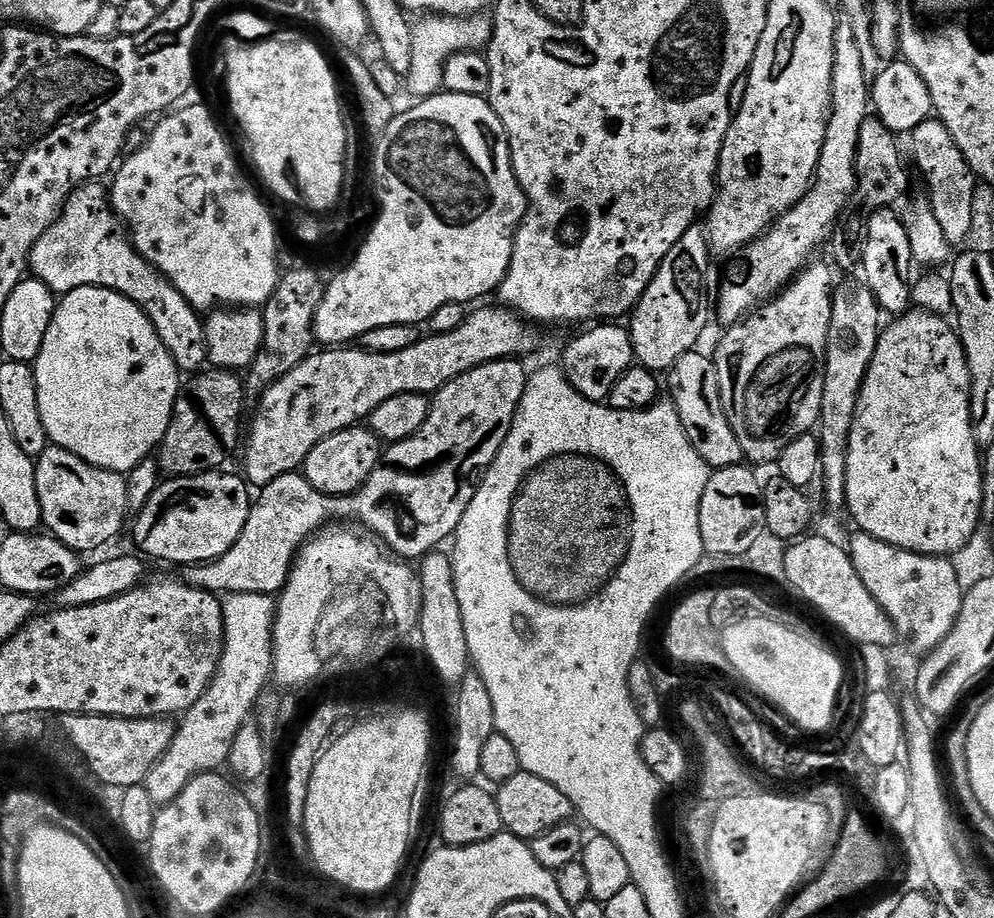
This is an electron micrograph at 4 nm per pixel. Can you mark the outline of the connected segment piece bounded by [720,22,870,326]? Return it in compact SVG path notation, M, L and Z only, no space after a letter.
M840 22L834 34L832 110L812 186L802 202L780 217L747 251L737 255L733 259L737 260L725 270L720 280L720 320L724 326L739 324L753 310L783 292L813 259L812 251L831 237L856 190L858 130L862 130L862 122L866 122L868 115L870 74L862 68L861 51L851 27L846 22Z

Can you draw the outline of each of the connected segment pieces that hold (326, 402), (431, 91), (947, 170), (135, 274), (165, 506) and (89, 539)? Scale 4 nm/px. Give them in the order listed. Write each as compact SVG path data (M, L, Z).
M503 307L480 308L469 311L468 317L458 326L458 330L450 330L450 334L428 334L417 339L414 346L406 350L398 350L394 354L370 352L360 346L336 346L331 350L313 351L290 374L286 374L274 386L264 391L259 397L256 408L256 417L252 425L246 428L246 443L244 448L244 472L247 483L253 489L266 487L274 478L282 474L290 474L303 469L304 459L322 442L322 438L330 438L330 434L338 434L347 428L357 427L361 422L367 421L368 416L386 398L394 398L398 394L407 392L422 392L435 394L442 386L449 384L454 378L466 374L483 364L505 358L525 358L536 347L540 340L531 332L533 329L517 313Z
M420 18L412 24L414 58L406 77L406 88L416 98L435 96L444 82L444 63L459 52L475 52L487 49L492 38L491 19L485 18Z
M935 118L924 120L910 133L910 140L916 168L928 183L928 196L932 199L930 211L942 228L946 243L951 246L960 243L963 245L971 232L971 222L974 218L974 192L978 185L976 173L966 162L962 150L958 150L950 130L946 130L941 120Z
M89 182L69 194L60 217L34 246L31 275L53 294L73 292L79 288L109 288L122 293L146 314L181 373L199 374L205 371L208 351L204 345L201 313L192 307L190 301L182 298L180 291L160 272L141 258L129 233L112 211L109 193L102 185Z
M213 470L202 472L199 476L168 478L161 482L144 509L134 516L136 525L132 528L132 536L141 548L139 551L145 557L153 556L156 560L165 560L168 564L180 564L179 566L207 564L226 554L226 550L230 550L230 546L238 542L238 534L242 534L246 518L252 509L252 500L248 496L249 485L237 476L231 476L228 470Z
M49 446L35 465L43 527L73 552L92 552L110 543L123 530L124 516L129 515L128 482L121 473L95 468L70 450L55 446Z

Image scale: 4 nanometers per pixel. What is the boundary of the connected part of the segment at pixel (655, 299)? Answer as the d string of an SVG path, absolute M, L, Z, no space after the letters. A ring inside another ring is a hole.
M693 226L670 246L670 254L662 258L650 286L640 295L640 301L630 313L630 331L632 333L632 355L635 363L642 368L649 368L657 374L667 374L688 352L697 347L700 335L708 328L708 300L704 297L704 287L708 284L708 256L710 245L708 234L703 227Z

